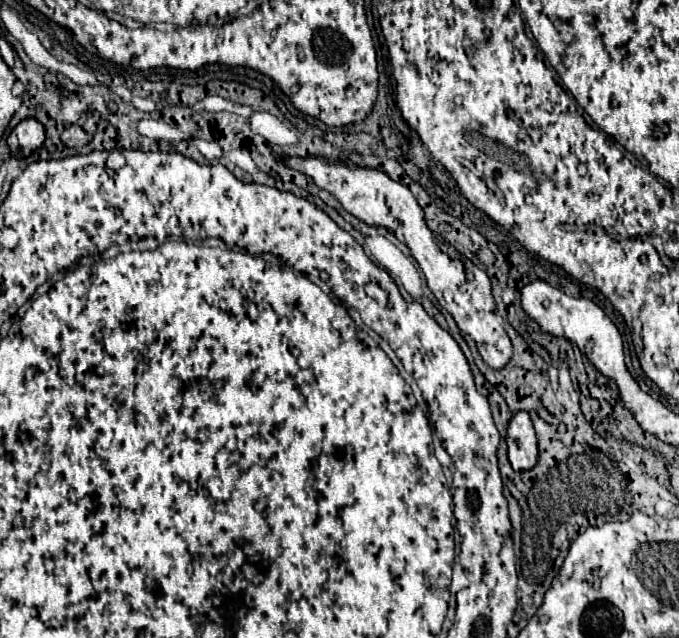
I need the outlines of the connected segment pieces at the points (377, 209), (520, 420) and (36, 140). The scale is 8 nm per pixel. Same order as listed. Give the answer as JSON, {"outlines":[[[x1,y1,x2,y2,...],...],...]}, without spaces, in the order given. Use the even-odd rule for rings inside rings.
{"outlines":[[[313,156,287,158,285,164,311,176,319,188,329,190,343,204,343,208,349,214,357,216,359,220,363,220,371,226,387,226,389,230,393,230,395,236,409,246,411,256,419,262,419,266,427,278,427,286,435,294,439,304,445,310,449,310,449,314,455,318,457,326,475,340,481,358,495,370,503,368,509,362,511,340,503,328,503,318,499,316,499,312,495,308,489,276,485,274,485,270,477,268,469,260,465,264,465,258,455,248,451,248,441,236,433,234,427,228,427,224,423,220,423,210,405,184,391,180,381,170,349,166,347,162,327,164,323,158,313,158],[467,270,473,274,471,280,467,280]],[[517,412,507,432,509,460,513,470,531,470,537,464,537,438,527,412]],[[35,118,21,120,9,134,7,144,15,158,25,158,45,142,45,128]]]}

